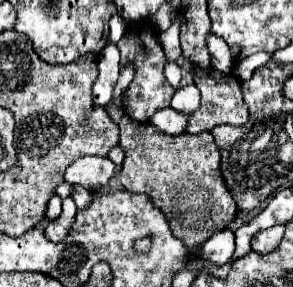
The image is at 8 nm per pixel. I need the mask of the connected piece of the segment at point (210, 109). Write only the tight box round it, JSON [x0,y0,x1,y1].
[187,70,247,134]

